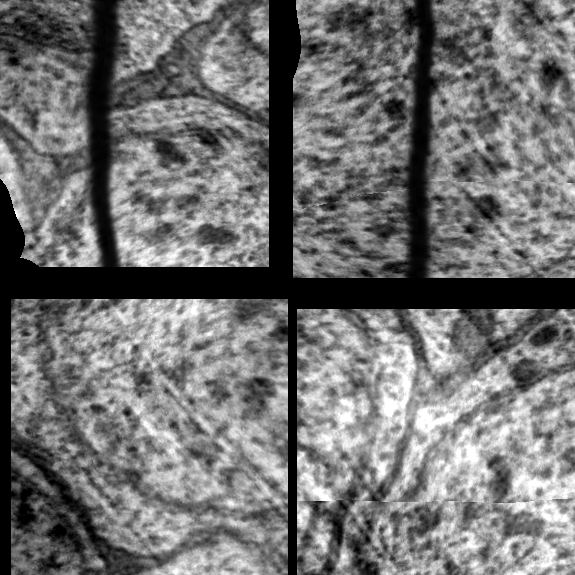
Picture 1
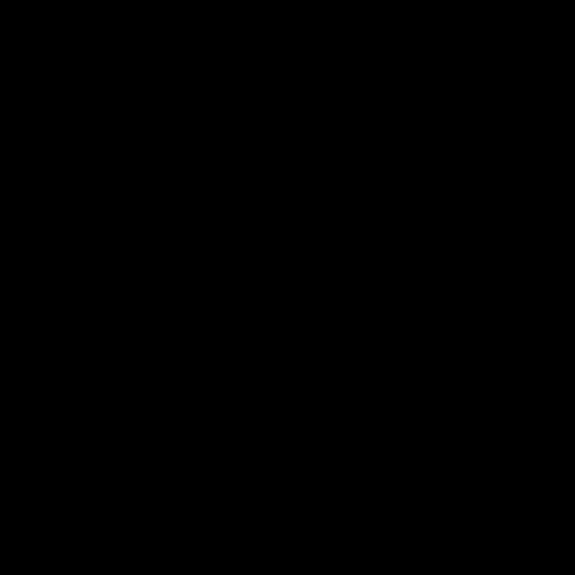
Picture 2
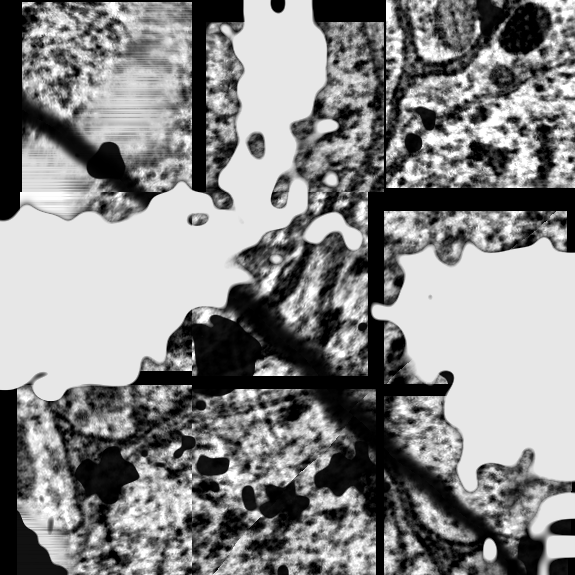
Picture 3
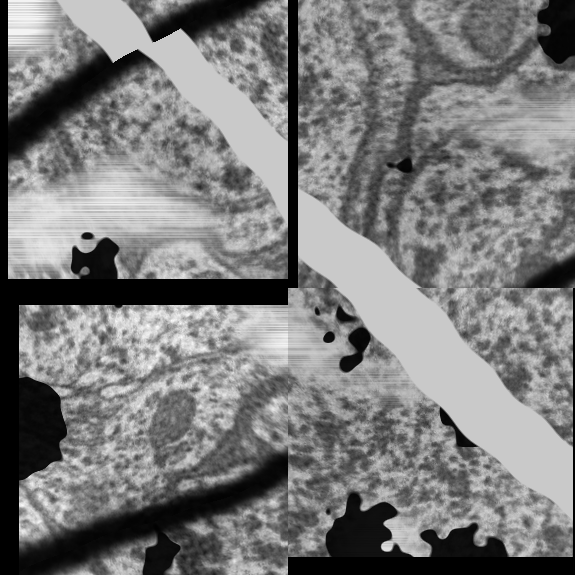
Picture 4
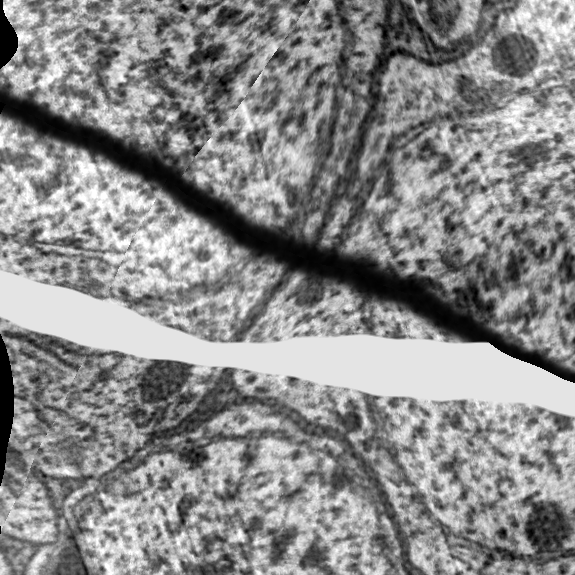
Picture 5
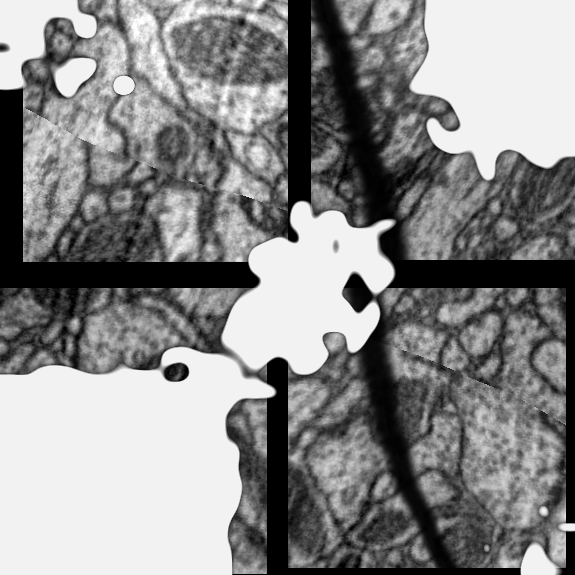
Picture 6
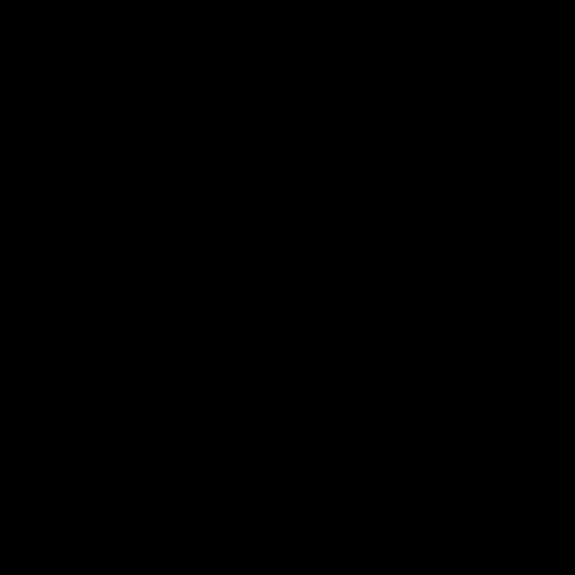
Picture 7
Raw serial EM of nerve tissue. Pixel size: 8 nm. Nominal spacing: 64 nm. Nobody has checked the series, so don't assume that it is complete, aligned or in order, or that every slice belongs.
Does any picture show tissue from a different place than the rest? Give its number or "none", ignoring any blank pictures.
6

